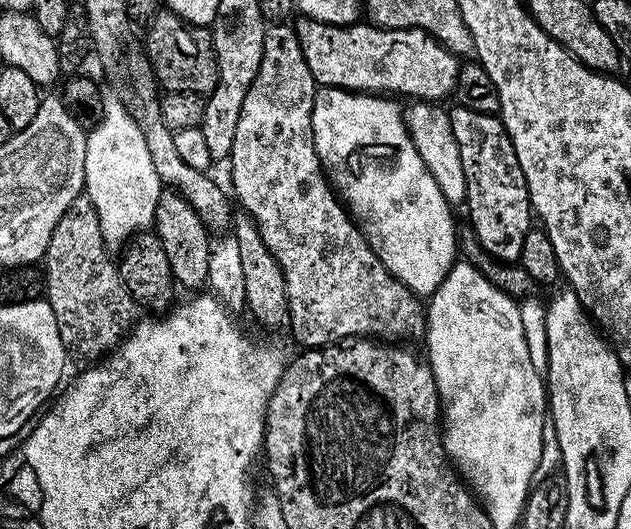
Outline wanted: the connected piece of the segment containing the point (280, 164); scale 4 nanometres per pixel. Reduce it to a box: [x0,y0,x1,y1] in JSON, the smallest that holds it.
[231,22,425,349]

